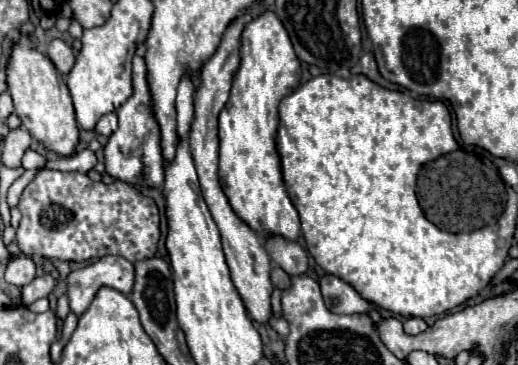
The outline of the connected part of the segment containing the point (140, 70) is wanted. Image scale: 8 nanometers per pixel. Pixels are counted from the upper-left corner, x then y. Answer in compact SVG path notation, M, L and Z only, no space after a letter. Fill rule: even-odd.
M140 56L132 58L132 96L118 108L118 130L110 136L104 146L106 172L128 184L146 184L146 186L162 186L164 182L164 160L160 154L160 134L156 120L152 118L150 106L150 90L146 80L146 66ZM152 148L152 162L146 162L146 154Z

